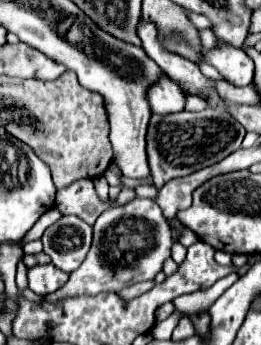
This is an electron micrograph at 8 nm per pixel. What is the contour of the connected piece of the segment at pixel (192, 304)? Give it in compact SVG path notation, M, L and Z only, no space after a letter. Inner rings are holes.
M226 275L224 279L220 279L218 283L214 283L210 289L182 295L180 299L174 299L172 303L174 303L174 307L180 309L180 311L190 311L190 313L206 311L206 307L210 307L232 283L236 283L236 279L238 279L238 275Z

